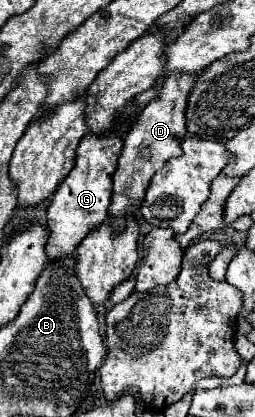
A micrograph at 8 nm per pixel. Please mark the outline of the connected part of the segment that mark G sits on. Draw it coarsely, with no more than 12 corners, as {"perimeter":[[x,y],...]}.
{"perimeter":[[123,134],[85,136],[47,208],[45,254],[107,222]]}

